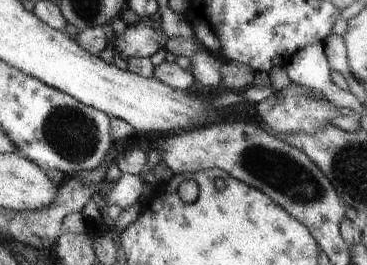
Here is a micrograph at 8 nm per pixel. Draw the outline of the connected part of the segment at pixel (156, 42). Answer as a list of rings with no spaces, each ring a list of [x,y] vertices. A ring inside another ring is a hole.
[[[147,22],[127,25],[124,32],[112,42],[113,53],[125,60],[128,57],[150,57],[164,45],[166,35],[152,29]]]

